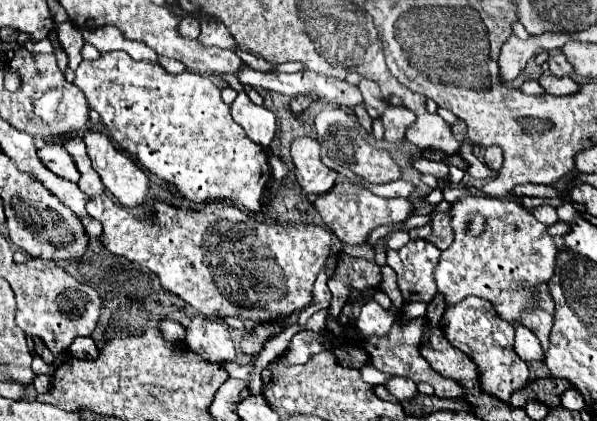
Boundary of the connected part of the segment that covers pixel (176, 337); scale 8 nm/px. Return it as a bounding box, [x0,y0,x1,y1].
[158,319,184,343]

